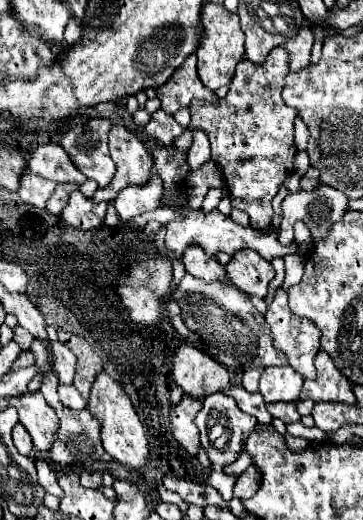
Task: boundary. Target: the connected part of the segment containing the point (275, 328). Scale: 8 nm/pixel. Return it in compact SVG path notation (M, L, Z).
M277 290L275 294L275 300L269 304L267 308L267 314L265 314L265 320L271 328L271 338L273 338L273 346L283 352L289 360L289 366L305 380L311 380L315 378L315 354L319 352L319 330L309 322L309 320L303 320L303 318L297 318L295 314L291 314L291 308L287 304L287 292L285 290Z

